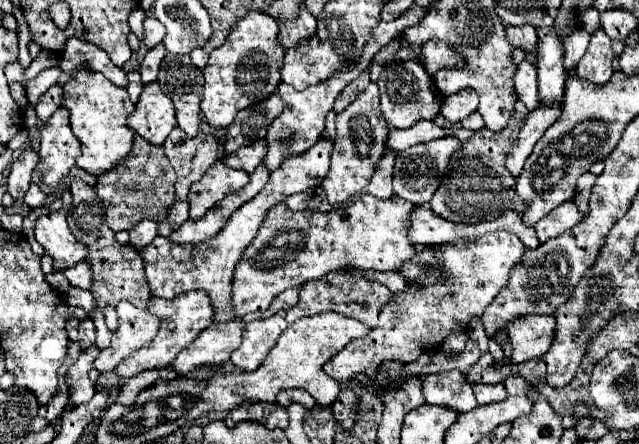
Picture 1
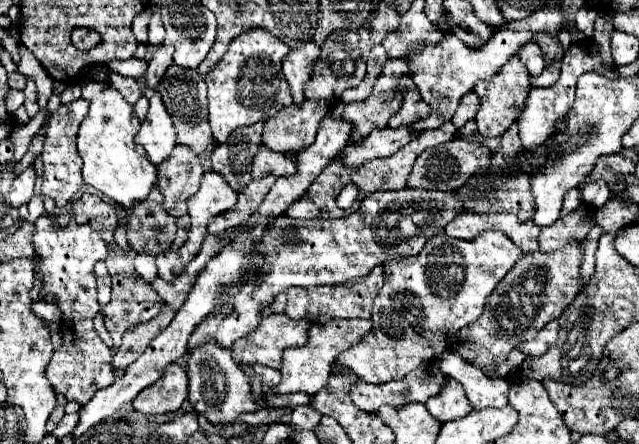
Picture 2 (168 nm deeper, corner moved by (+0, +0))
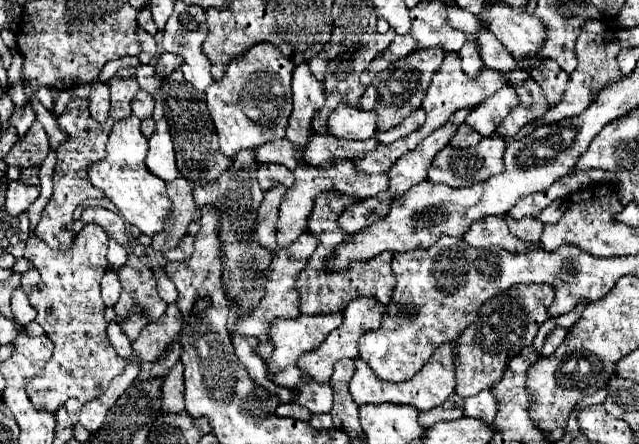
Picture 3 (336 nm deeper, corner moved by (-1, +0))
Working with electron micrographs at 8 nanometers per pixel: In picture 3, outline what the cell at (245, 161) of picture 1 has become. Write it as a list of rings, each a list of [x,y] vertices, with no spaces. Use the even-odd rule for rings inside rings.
[[[261,165],[257,171],[257,181],[261,191],[269,191],[271,187],[277,187],[277,185],[291,187],[295,179],[293,179],[293,171],[283,165]]]

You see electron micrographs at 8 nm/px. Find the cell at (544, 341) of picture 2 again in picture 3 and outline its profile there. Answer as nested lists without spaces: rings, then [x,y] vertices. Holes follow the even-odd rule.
[[[555,327],[555,331],[545,339],[545,345],[543,345],[543,349],[541,349],[541,355],[543,355],[543,357],[553,355],[553,353],[557,351],[557,347],[563,343],[563,339],[567,339],[567,329]]]

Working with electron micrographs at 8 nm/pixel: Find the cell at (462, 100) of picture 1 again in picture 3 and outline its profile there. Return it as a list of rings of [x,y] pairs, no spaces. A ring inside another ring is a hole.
[[[505,85],[491,99],[485,99],[483,103],[479,103],[479,107],[475,107],[467,115],[465,123],[471,125],[481,137],[491,137],[495,133],[495,127],[499,127],[499,123],[517,105],[519,105],[519,97],[515,95],[515,89]]]

